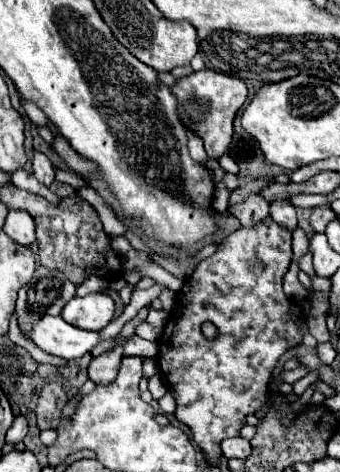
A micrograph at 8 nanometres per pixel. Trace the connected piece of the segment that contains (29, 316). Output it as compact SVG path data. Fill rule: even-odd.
M37 266L33 280L19 290L17 322L23 336L29 336L31 326L43 316L61 314L63 306L75 296L77 286L57 268Z

